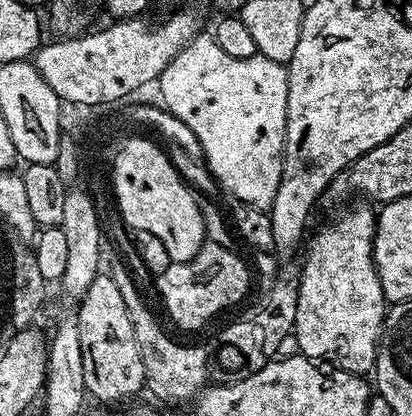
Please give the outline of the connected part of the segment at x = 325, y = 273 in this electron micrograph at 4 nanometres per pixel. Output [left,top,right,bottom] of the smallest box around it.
[294,206,386,375]

